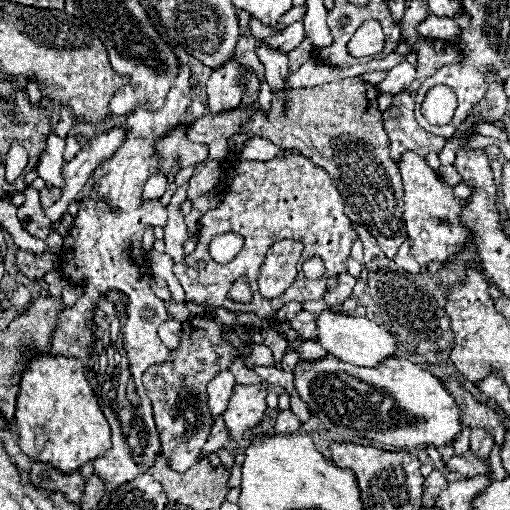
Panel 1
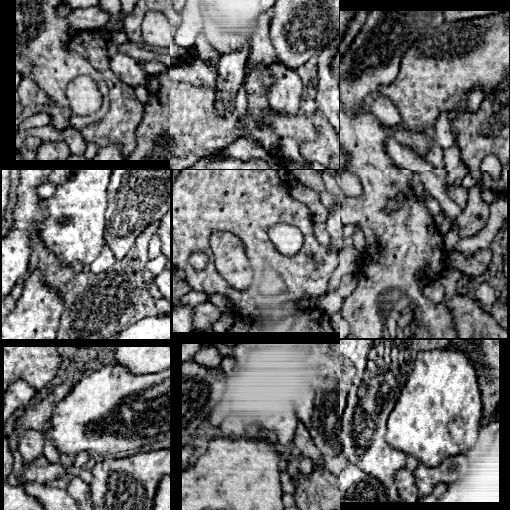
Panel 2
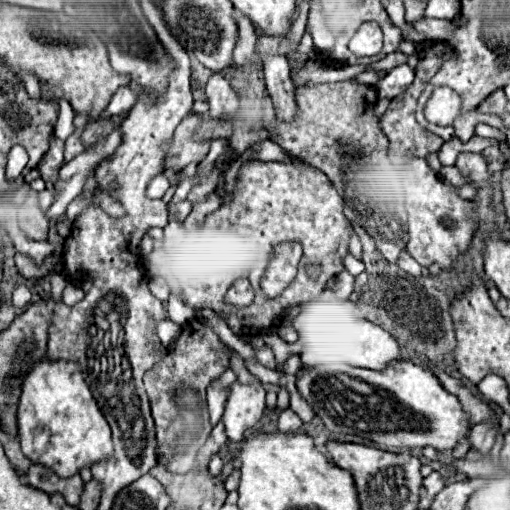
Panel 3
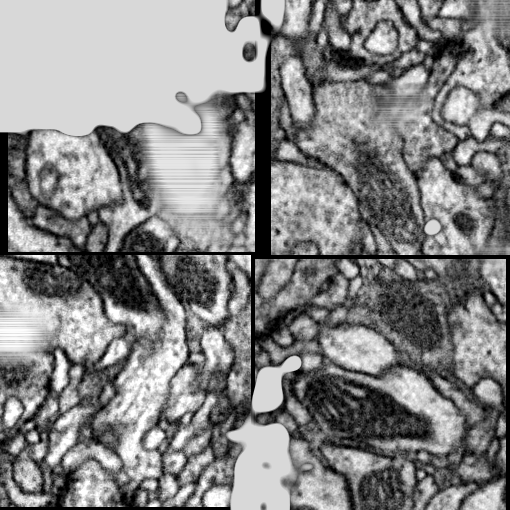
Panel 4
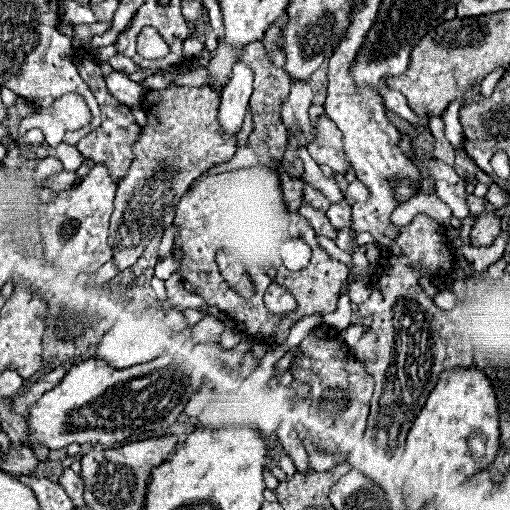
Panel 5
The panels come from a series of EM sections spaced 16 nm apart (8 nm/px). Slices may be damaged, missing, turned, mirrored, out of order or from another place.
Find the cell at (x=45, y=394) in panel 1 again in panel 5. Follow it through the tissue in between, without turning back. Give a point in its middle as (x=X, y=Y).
(x=462, y=409)

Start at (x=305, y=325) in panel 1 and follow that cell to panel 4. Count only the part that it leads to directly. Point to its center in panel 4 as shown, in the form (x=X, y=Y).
(x=302, y=328)

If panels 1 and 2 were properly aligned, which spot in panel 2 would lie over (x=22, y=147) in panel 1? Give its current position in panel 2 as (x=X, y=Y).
(x=485, y=157)

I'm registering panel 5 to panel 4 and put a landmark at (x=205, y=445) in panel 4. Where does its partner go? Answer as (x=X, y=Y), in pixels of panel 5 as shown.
(x=308, y=198)

